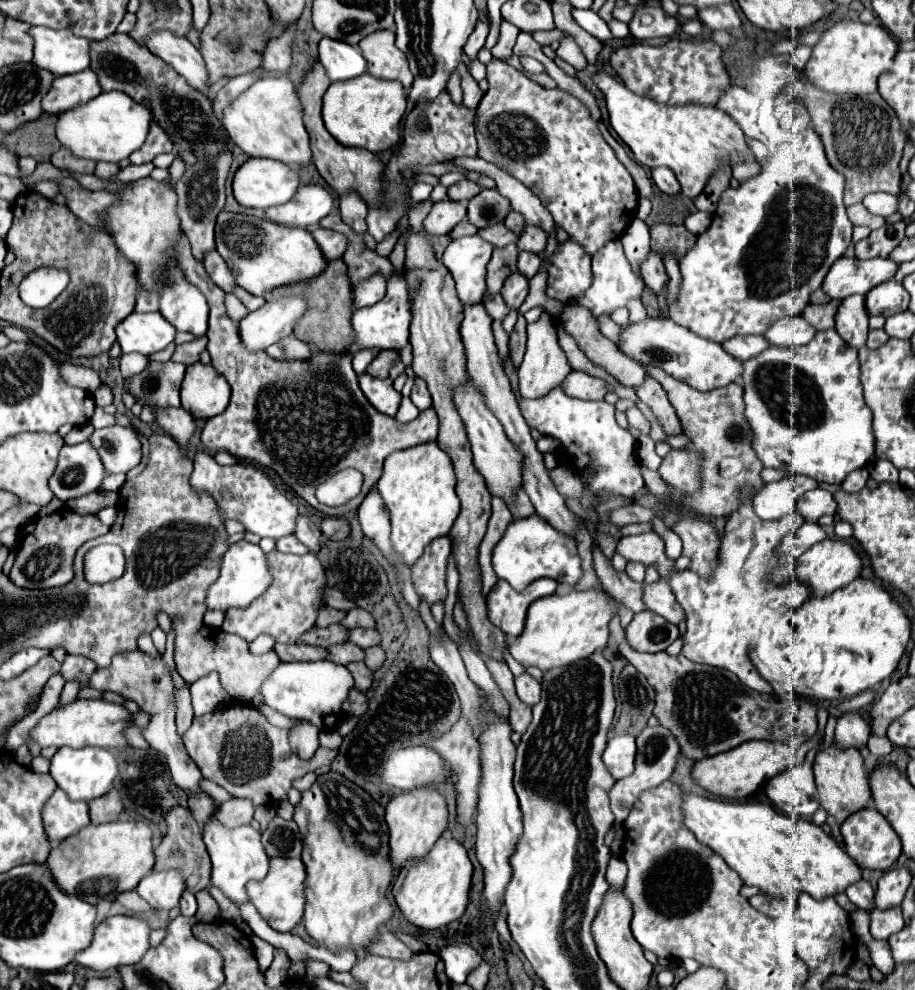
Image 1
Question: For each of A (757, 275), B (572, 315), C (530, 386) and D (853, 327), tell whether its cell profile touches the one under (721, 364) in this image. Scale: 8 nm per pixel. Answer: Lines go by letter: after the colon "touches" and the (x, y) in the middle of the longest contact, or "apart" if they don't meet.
A: touches (691, 330)
B: touches (629, 356)
C: apart
D: apart

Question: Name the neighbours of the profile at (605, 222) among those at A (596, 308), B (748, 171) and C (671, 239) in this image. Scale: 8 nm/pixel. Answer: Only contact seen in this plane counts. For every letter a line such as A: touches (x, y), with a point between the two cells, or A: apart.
A: touches (604, 245)
B: apart
C: apart

